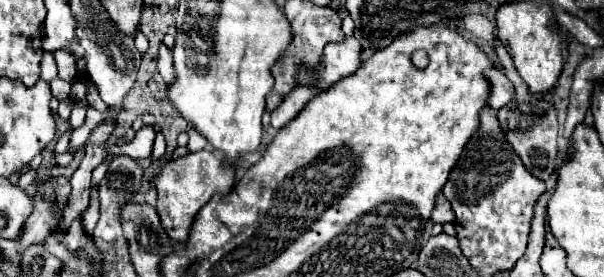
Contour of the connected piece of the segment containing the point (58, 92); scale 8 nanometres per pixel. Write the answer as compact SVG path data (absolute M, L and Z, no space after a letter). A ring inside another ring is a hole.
M57 76L50 82L50 88L53 97L64 100L70 96L71 83Z

